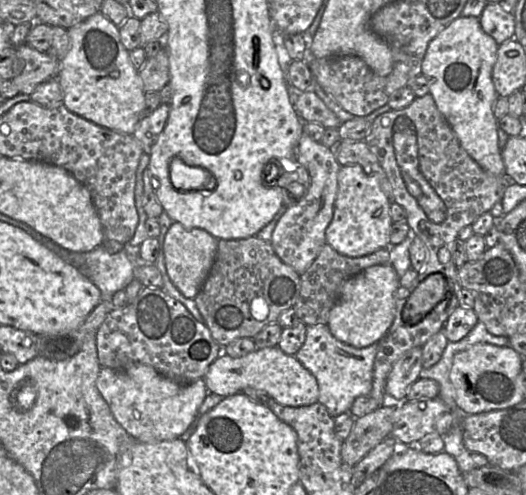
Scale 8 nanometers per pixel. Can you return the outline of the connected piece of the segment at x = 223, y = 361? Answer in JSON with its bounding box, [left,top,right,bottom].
[203,346,319,407]

